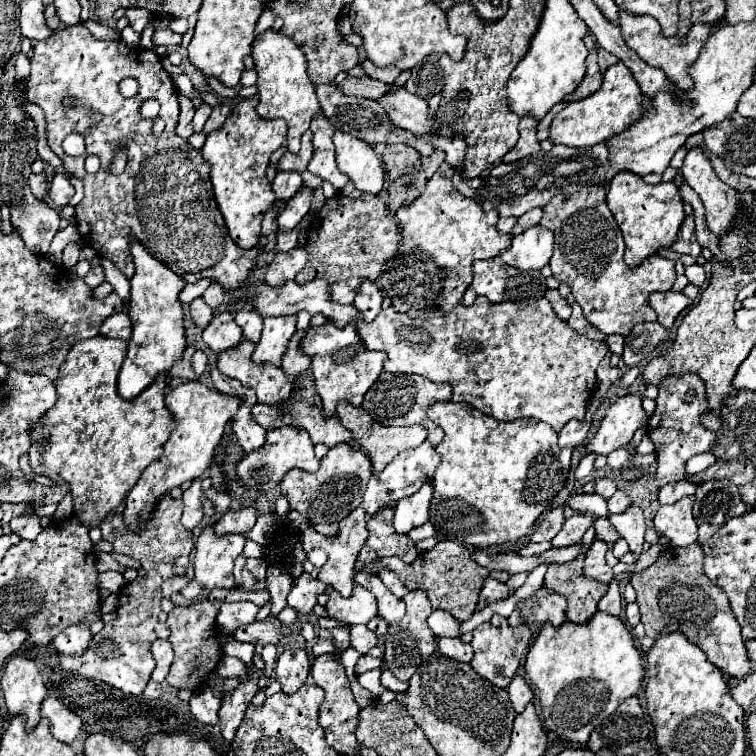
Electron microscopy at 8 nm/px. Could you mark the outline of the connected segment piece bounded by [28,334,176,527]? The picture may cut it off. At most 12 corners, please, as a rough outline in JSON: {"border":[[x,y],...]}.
{"border":[[78,341],[30,467],[98,527],[176,427],[166,377],[118,397],[128,342]]}

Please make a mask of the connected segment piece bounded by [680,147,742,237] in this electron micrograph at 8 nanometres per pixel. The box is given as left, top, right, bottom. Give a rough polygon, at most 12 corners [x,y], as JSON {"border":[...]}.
{"border":[[698,147],[682,171],[700,195],[716,237],[734,227],[740,193],[716,177]]}

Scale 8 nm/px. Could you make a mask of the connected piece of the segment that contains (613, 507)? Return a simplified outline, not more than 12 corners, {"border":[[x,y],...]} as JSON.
{"border":[[620,489],[608,499],[610,513],[624,513],[632,501]]}

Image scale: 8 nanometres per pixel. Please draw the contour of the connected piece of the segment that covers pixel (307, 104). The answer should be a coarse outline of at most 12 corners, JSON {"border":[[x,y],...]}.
{"border":[[268,29],[252,43],[258,115],[288,123],[288,151],[322,115],[306,57]]}

